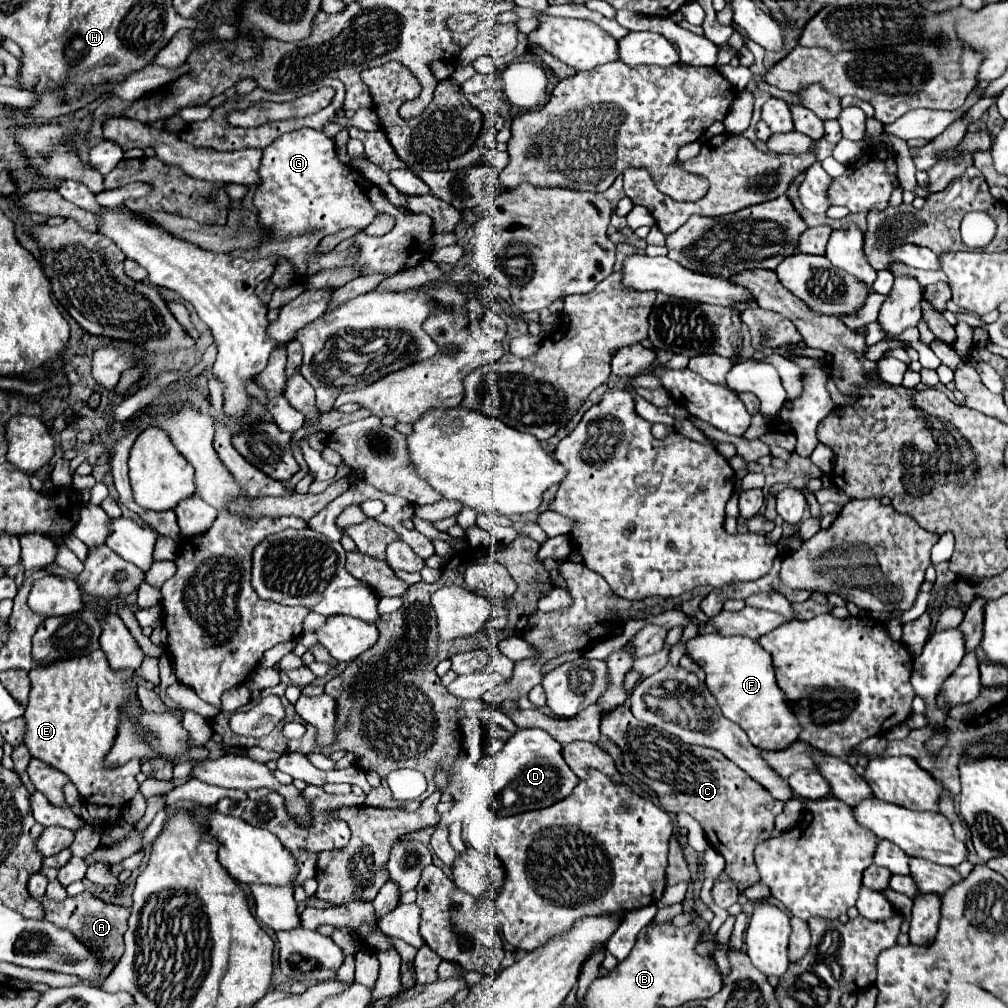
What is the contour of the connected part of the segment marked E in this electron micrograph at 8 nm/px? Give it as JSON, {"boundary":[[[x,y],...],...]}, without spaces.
{"boundary":[[[101,649],[93,651],[91,655],[79,657],[79,659],[67,659],[53,665],[35,665],[29,671],[31,677],[31,695],[29,705],[23,715],[25,719],[25,737],[23,743],[27,745],[31,757],[41,759],[43,763],[51,765],[53,769],[65,773],[73,785],[77,787],[79,795],[85,803],[99,805],[99,807],[125,807],[135,793],[139,791],[139,783],[135,781],[135,775],[139,773],[139,761],[131,759],[119,767],[105,765],[105,757],[111,751],[117,729],[121,723],[121,713],[139,715],[143,709],[137,699],[137,685],[133,683],[133,669],[111,669],[105,653]]]}

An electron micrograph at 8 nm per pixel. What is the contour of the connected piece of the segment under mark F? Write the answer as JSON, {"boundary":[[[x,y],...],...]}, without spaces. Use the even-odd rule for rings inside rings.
{"boundary":[[[697,635],[687,643],[687,653],[705,669],[711,693],[717,697],[723,715],[737,723],[749,741],[765,751],[781,751],[795,743],[801,725],[789,705],[789,699],[779,689],[771,655],[749,637],[725,635]]]}

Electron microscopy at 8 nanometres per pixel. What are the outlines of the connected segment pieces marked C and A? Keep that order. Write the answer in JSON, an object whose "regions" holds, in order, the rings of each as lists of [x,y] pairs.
{"regions":[[[[621,705],[621,709],[613,709],[613,713],[609,713],[609,717],[601,717],[601,735],[611,739],[623,753],[623,765],[625,769],[635,775],[641,783],[645,783],[651,791],[655,791],[655,795],[659,797],[659,805],[661,809],[665,809],[667,813],[689,813],[693,819],[697,819],[707,835],[707,841],[725,857],[727,865],[725,865],[725,873],[741,887],[753,885],[757,883],[759,871],[755,867],[753,861],[753,849],[755,845],[759,845],[761,841],[771,837],[771,831],[775,829],[775,817],[783,811],[783,801],[773,799],[757,781],[753,781],[745,771],[741,771],[737,765],[733,765],[725,755],[713,751],[713,749],[705,749],[705,747],[689,747],[685,743],[681,743],[677,737],[665,733],[665,731],[657,731],[651,729],[649,725],[641,725],[641,721],[637,721],[631,713],[627,705]]],[[[35,873],[31,877],[31,881],[27,883],[27,889],[33,895],[33,899],[43,903],[43,913],[45,913],[47,921],[53,921],[57,927],[65,927],[65,929],[73,931],[73,935],[77,935],[81,941],[85,941],[85,945],[89,945],[91,949],[97,949],[99,953],[105,953],[105,957],[119,957],[123,953],[123,935],[125,935],[127,919],[129,919],[129,913],[131,913],[129,907],[103,903],[101,899],[93,897],[87,891],[79,893],[77,897],[67,897],[63,901],[53,901],[53,899],[45,897],[47,884],[48,879],[45,879],[45,875],[41,875],[41,873]]]]}

